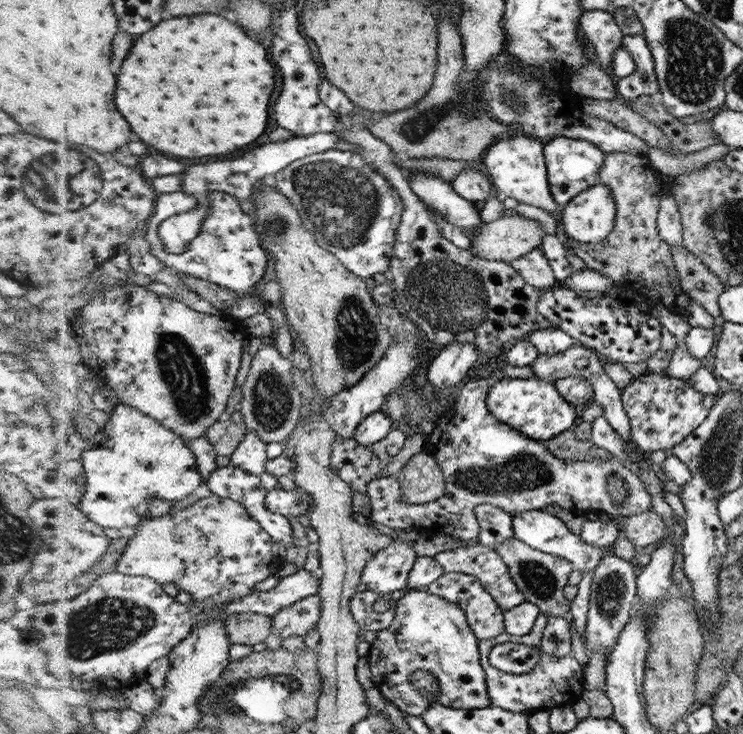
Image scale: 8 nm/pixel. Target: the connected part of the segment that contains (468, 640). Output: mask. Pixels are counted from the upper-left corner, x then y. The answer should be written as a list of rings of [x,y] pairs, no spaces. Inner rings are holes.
[[[409,589],[407,594],[396,602],[394,621],[388,628],[376,632],[377,638],[372,642],[370,652],[366,656],[374,686],[379,689],[382,695],[406,715],[422,717],[433,703],[428,698],[424,698],[410,684],[410,674],[416,669],[426,669],[432,671],[440,683],[440,696],[436,698],[440,704],[468,711],[492,706],[493,701],[489,695],[488,679],[485,677],[485,669],[479,660],[478,639],[465,618],[465,612],[460,607],[450,603],[448,599],[429,594],[425,590]]]

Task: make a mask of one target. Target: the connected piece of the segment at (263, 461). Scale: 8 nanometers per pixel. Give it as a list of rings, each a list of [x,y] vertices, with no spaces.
[[[248,430],[248,436],[231,456],[231,462],[252,474],[262,476],[268,472],[268,443],[262,440],[254,430]]]

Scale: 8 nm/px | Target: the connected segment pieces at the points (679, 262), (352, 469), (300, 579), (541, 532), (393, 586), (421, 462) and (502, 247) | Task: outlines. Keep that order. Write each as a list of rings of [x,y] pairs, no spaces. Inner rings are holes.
[[[683,245],[672,249],[673,262],[681,277],[681,286],[689,293],[692,300],[701,303],[713,315],[720,316],[719,296],[725,289],[718,275]]]
[[[400,424],[392,426],[390,432],[374,445],[360,445],[356,442],[354,436],[340,437],[340,435],[337,435],[337,440],[333,445],[333,469],[353,487],[354,492],[366,494],[366,485],[381,476],[382,470],[385,470],[392,457],[398,454],[399,450],[403,447],[406,436],[407,431]]]
[[[303,569],[297,574],[284,578],[283,582],[271,592],[256,592],[252,596],[230,604],[223,609],[223,614],[227,620],[234,614],[251,614],[252,612],[274,617],[305,598],[318,595],[320,590],[321,579]]]
[[[528,510],[524,513],[516,513],[513,515],[513,530],[514,537],[527,544],[528,547],[536,550],[558,555],[570,561],[573,564],[574,570],[581,570],[584,576],[590,573],[602,559],[602,554],[610,548],[614,548],[614,543],[604,545],[604,547],[596,547],[584,543],[580,535],[574,534],[569,527],[562,522],[557,515],[550,513],[548,510]]]
[[[398,535],[369,560],[361,574],[361,582],[370,591],[391,596],[397,590],[409,589],[409,575],[416,561],[412,545],[410,539],[404,541]]]
[[[428,450],[421,451],[412,456],[395,476],[398,478],[398,482],[402,484],[402,498],[405,499],[405,502],[427,504],[428,502],[438,500],[440,496],[444,496],[444,475],[440,465],[436,462],[434,454],[430,454]]]
[[[504,215],[504,217],[494,222],[483,223],[479,226],[479,234],[470,238],[473,242],[470,251],[484,259],[512,262],[528,254],[531,250],[541,247],[546,236],[545,226],[540,221],[516,215]]]

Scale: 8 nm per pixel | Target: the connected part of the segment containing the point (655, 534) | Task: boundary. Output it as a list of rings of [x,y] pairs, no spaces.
[[[653,509],[624,518],[626,536],[636,548],[654,544],[666,537],[666,521]]]

